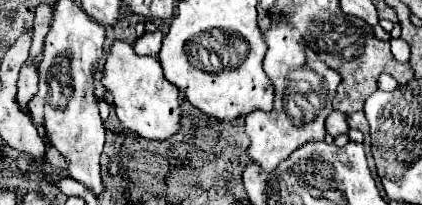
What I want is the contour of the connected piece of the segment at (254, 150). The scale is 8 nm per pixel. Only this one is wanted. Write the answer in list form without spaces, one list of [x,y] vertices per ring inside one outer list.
[[[283,17],[271,19],[263,39],[269,47],[265,55],[265,73],[275,85],[275,105],[269,113],[249,113],[245,119],[245,131],[251,139],[251,159],[259,163],[263,171],[273,171],[295,149],[309,141],[325,139],[325,119],[333,111],[331,101],[341,83],[341,75],[319,61],[319,55],[307,47],[301,33]]]

